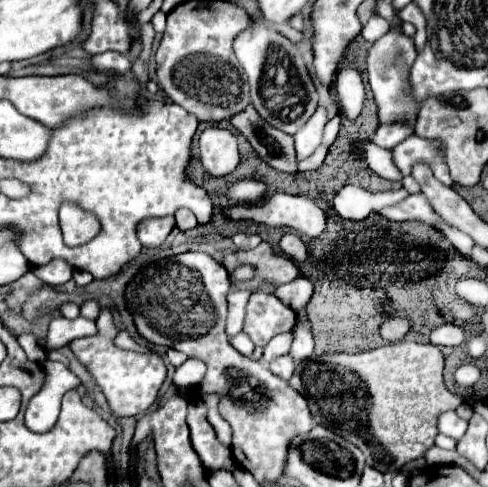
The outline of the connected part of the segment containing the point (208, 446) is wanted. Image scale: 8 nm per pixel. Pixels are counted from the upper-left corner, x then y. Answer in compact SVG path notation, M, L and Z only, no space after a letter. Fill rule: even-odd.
M194 401L188 405L188 427L190 427L192 447L198 453L206 471L218 471L218 469L234 471L236 469L236 461L232 457L230 447L218 441L212 425L206 419L204 403Z

